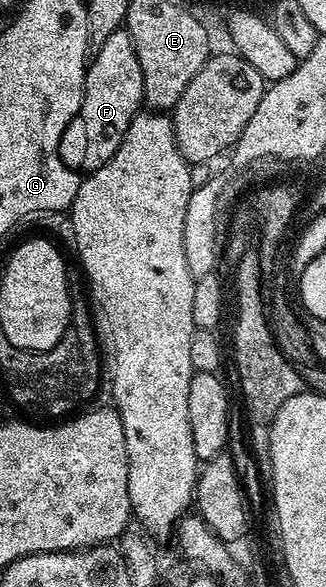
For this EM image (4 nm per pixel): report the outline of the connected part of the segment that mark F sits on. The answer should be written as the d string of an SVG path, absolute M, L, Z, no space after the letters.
M119 28L92 54L85 71L85 90L79 114L79 126L85 132L85 161L89 167L102 165L123 143L127 127L142 108L143 71L139 67L139 55L131 43L131 35Z

